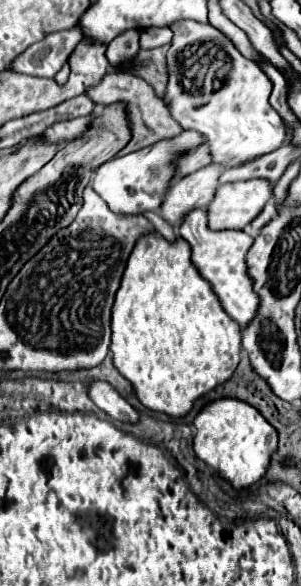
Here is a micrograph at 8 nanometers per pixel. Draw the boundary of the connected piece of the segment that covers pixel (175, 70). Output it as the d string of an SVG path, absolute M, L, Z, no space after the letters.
M183 19L171 25L171 31L173 31L173 41L167 51L169 81L167 81L163 101L169 107L169 113L173 115L173 119L181 127L195 129L201 135L205 135L213 161L225 163L227 167L241 165L249 159L255 159L263 153L269 153L281 147L283 137L285 137L285 127L283 127L279 113L269 105L269 95L271 95L273 85L269 77L261 71L261 67L245 59L233 47L233 43L209 23L197 23L191 19Z

